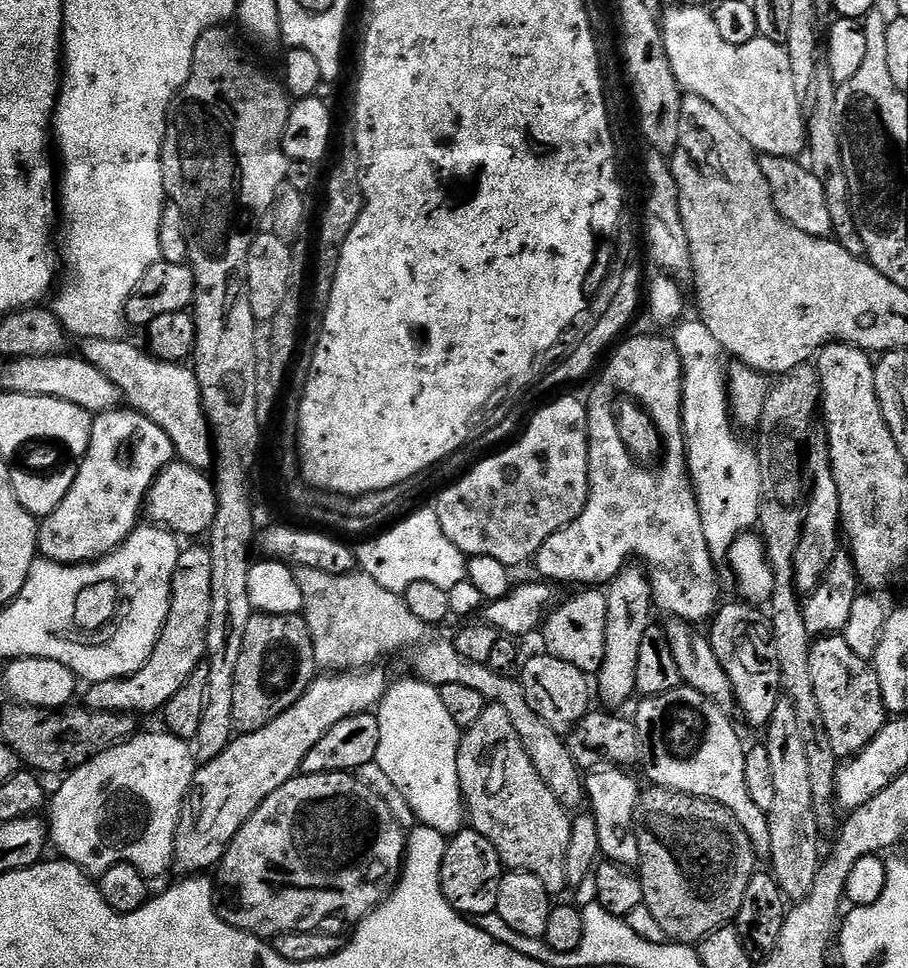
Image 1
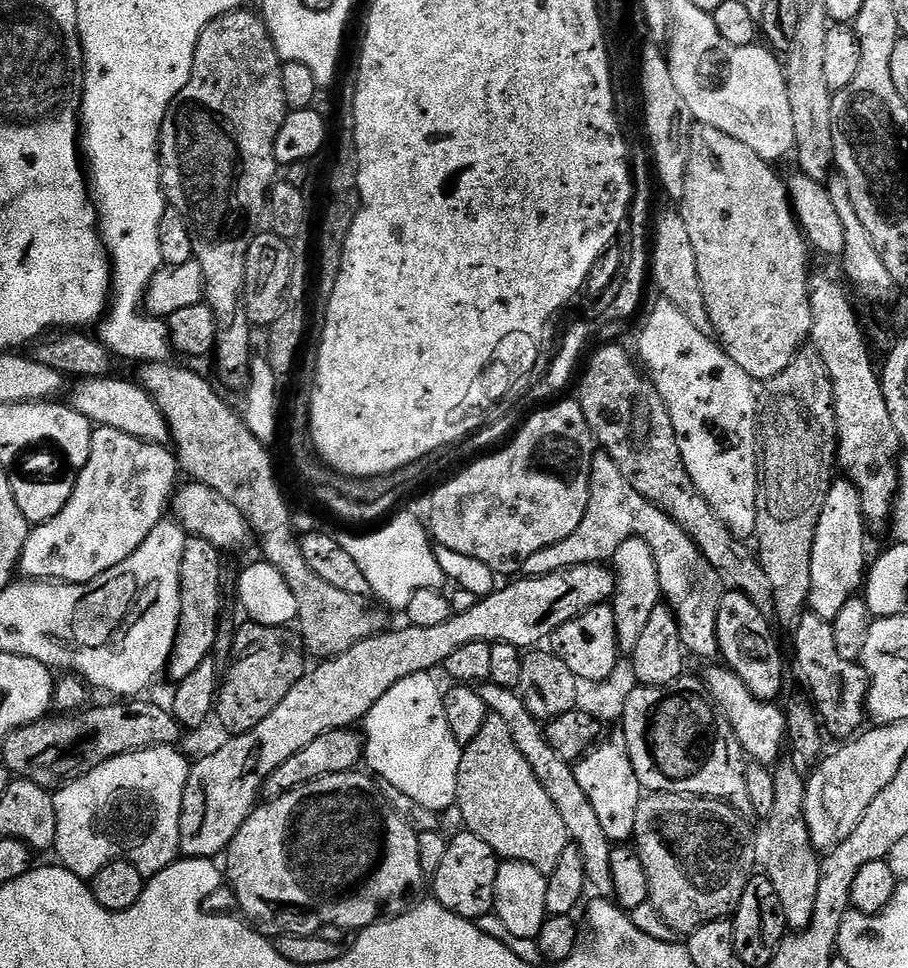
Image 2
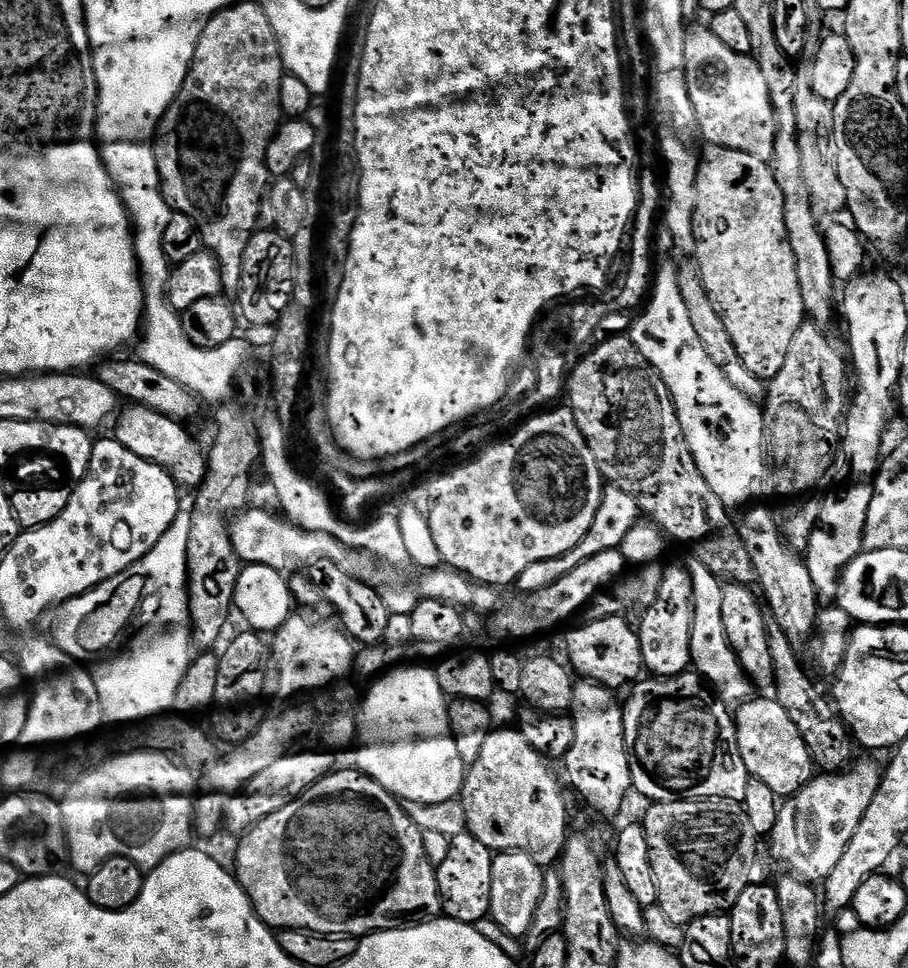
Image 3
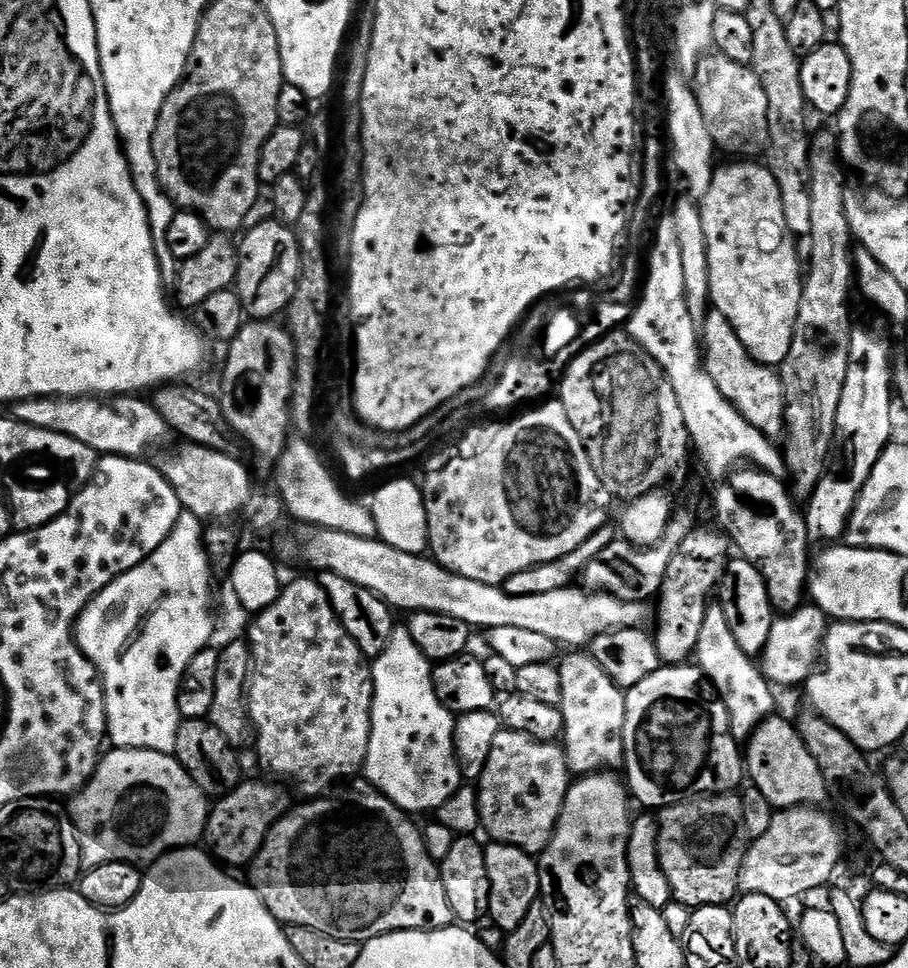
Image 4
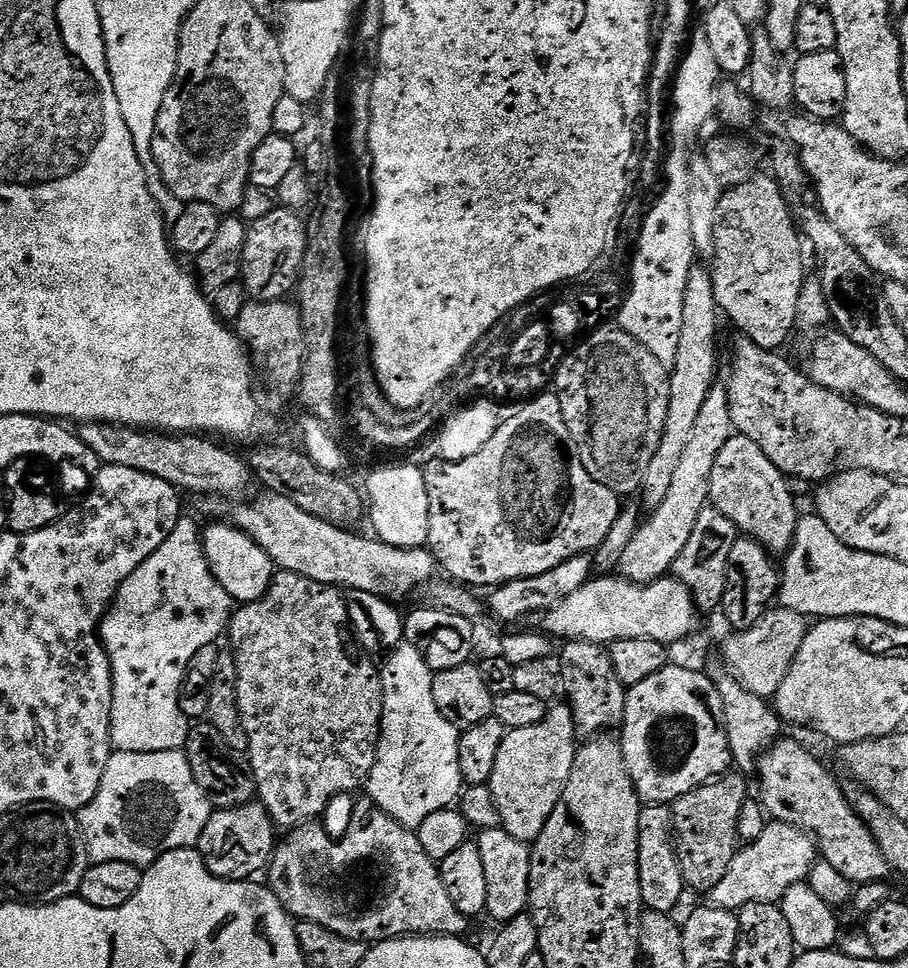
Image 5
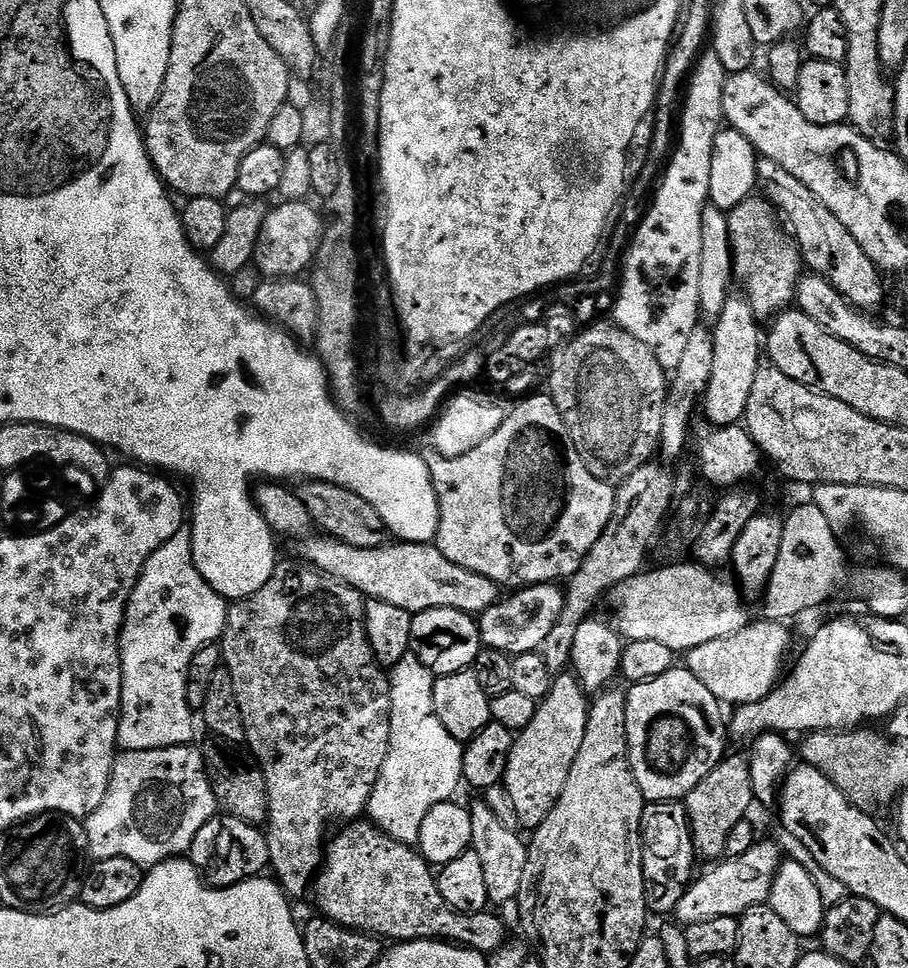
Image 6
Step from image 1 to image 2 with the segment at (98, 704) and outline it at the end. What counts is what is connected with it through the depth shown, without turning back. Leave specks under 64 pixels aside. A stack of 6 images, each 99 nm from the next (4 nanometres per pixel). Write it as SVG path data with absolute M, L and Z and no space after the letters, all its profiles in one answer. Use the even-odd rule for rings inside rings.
M188 536L184 542L182 566L180 567L180 625L176 631L176 644L172 647L172 656L168 659L166 676L172 682L186 678L201 662L206 662L213 655L216 647L216 635L220 633L222 617L220 611L224 608L224 560L221 549L216 548L201 536Z

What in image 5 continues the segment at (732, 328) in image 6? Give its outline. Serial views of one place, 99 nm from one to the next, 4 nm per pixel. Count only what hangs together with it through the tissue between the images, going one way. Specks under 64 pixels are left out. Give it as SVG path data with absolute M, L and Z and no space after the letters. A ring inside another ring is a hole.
M717 382L713 384L710 394L706 394L706 402L698 413L694 431L690 433L690 443L674 470L670 491L657 508L651 509L652 517L649 520L647 517L641 523L634 538L626 542L626 550L622 550L618 572L623 579L635 584L649 584L654 580L665 579L671 573L678 554L682 554L690 534L694 534L694 522L698 522L698 514L709 507L710 474L714 470L714 458L718 458L718 450L730 442L733 434L728 390L723 383Z

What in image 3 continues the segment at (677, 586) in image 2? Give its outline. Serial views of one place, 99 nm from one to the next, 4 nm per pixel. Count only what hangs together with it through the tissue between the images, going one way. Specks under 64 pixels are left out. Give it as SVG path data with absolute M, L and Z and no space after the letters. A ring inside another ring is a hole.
M615 486L605 487L604 497L600 499L598 506L598 514L594 514L594 522L590 526L586 538L582 538L582 542L578 542L578 546L574 546L574 550L570 550L558 558L550 558L542 562L534 562L534 566L526 566L526 570L522 570L522 574L516 580L515 587L521 588L519 591L524 594L537 592L553 584L558 578L570 574L570 570L574 570L574 566L586 562L586 558L594 558L594 554L619 549L621 542L626 538L626 534L630 534L630 530L638 523L641 516L641 510L636 504L634 496ZM695 558L689 560L686 567L689 578L692 580L692 605L694 606L694 620L693 625L690 626L691 667L704 677L725 704L739 706L753 695L754 685L745 676L742 666L726 638L726 626L722 626L724 584L703 562Z

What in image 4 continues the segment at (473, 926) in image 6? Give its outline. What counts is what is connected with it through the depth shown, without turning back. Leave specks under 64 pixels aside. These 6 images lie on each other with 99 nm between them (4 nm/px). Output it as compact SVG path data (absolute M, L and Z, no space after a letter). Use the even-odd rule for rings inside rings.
M371 786L356 788L353 792L348 792L344 796L341 804L335 804L329 798L312 798L307 802L293 807L283 818L272 827L268 832L266 842L262 850L258 850L256 859L250 865L252 871L251 887L256 889L257 894L262 898L266 910L274 914L274 918L279 924L285 926L310 926L310 930L318 930L322 934L330 934L330 938L342 938L343 940L355 940L363 942L373 940L379 936L385 936L388 932L415 932L417 930L427 930L433 932L439 928L453 927L454 917L450 910L450 902L446 902L446 886L442 886L440 877L440 865L432 859L424 845L423 831L418 827L411 815L404 812L394 802L376 791Z

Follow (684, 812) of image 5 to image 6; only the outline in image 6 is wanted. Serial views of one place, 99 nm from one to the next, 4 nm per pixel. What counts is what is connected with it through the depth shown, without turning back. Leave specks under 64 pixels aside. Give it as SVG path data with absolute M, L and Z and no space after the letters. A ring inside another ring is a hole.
M725 755L720 764L714 766L714 770L710 770L710 774L706 774L706 778L702 778L702 782L698 782L698 786L694 786L694 790L690 790L690 794L686 797L686 807L688 809L688 824L692 827L692 841L696 847L697 857L701 861L719 861L726 850L726 838L730 838L734 826L738 826L738 822L745 820L749 815L748 811L754 808L752 787L750 786L750 762L747 755Z

